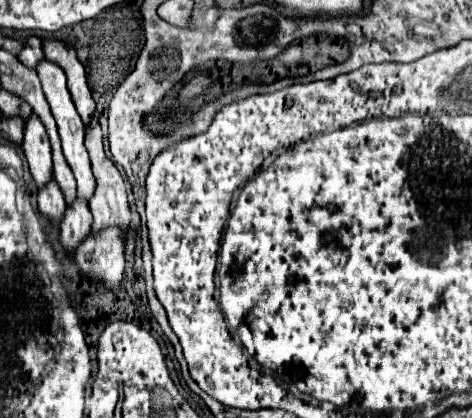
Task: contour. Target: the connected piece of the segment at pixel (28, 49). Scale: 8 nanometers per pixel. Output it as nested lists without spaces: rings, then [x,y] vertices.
[[[28,36],[28,40],[24,42],[22,46],[22,52],[18,54],[18,60],[30,68],[36,68],[38,60],[44,58],[44,52],[42,52],[42,44],[40,44],[40,38],[38,36]]]

